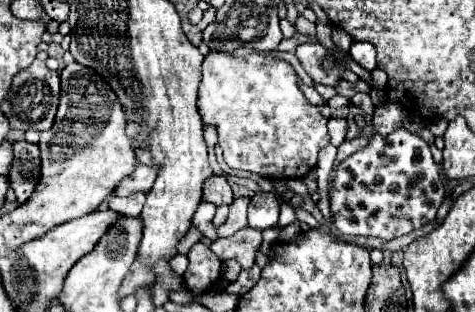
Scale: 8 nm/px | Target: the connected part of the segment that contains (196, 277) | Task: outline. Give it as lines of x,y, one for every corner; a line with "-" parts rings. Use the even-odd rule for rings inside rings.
197,242
189,250
187,258
189,258
189,268
183,274
185,288
189,292
193,292
193,294
209,292
221,280
221,276
223,276
221,260
203,242

